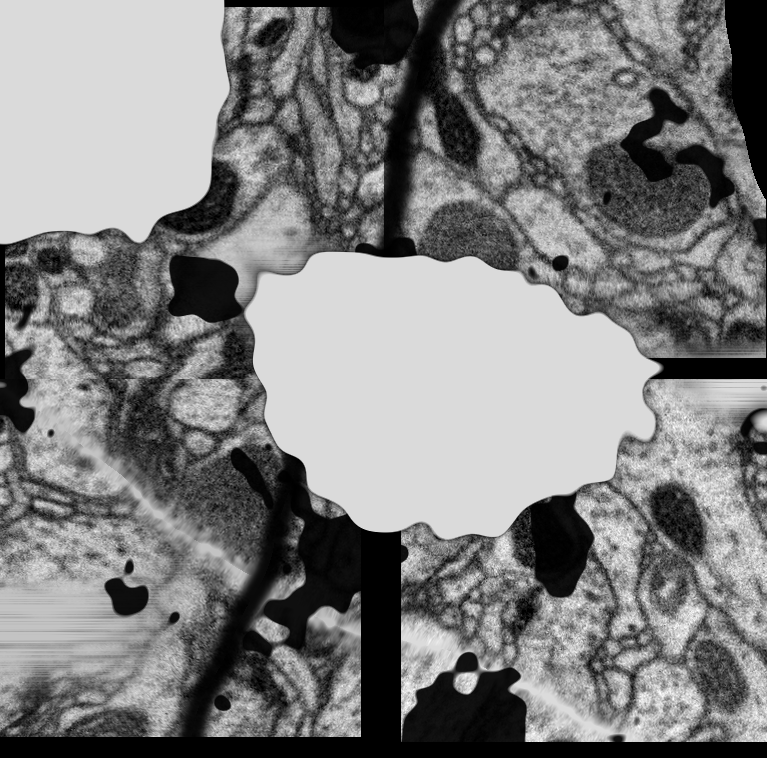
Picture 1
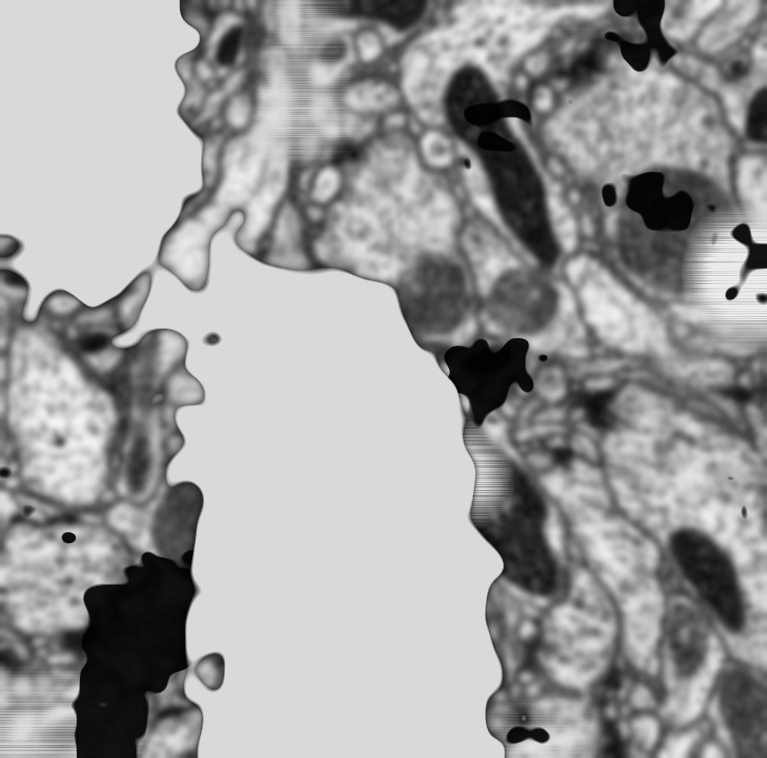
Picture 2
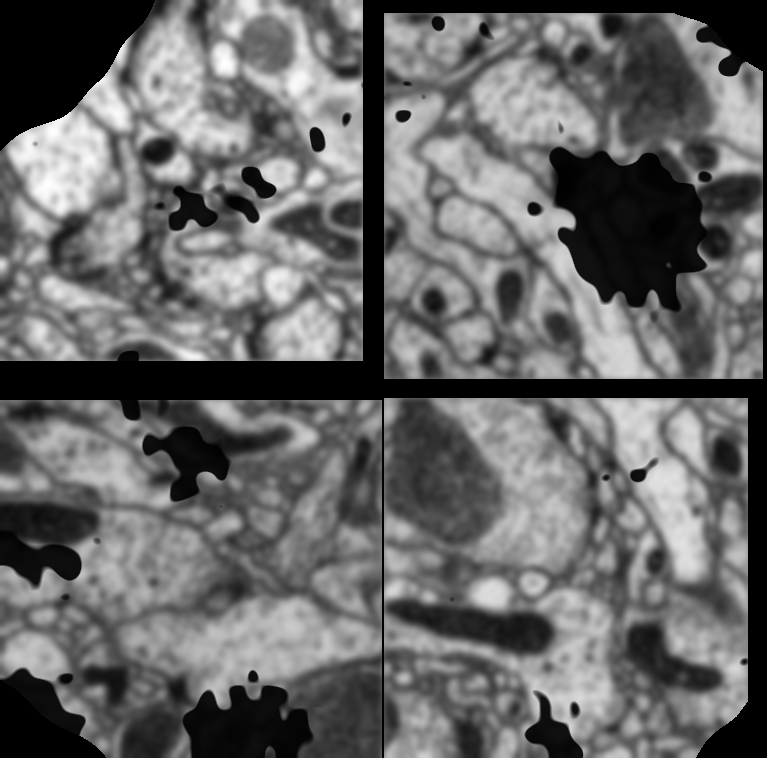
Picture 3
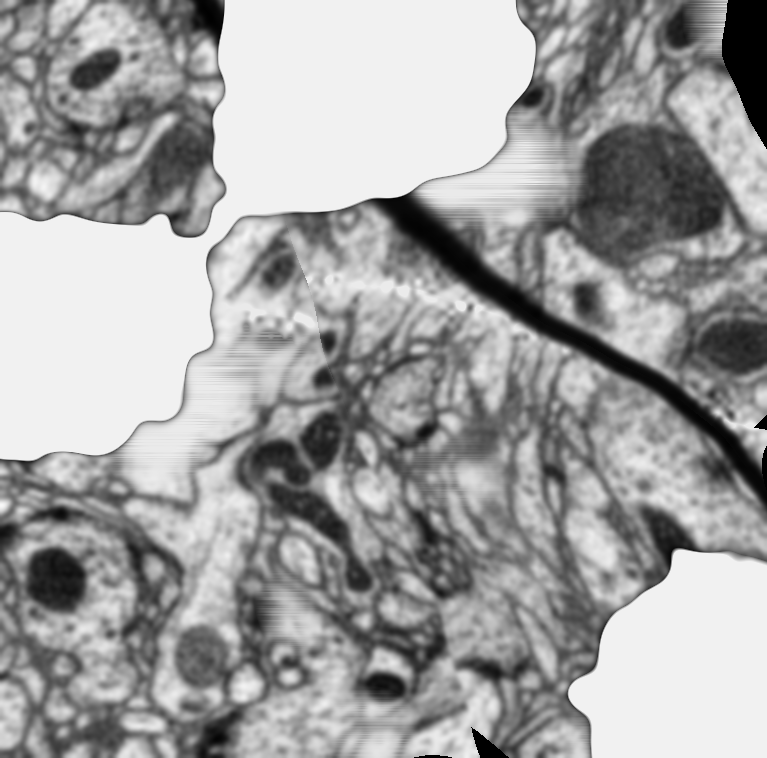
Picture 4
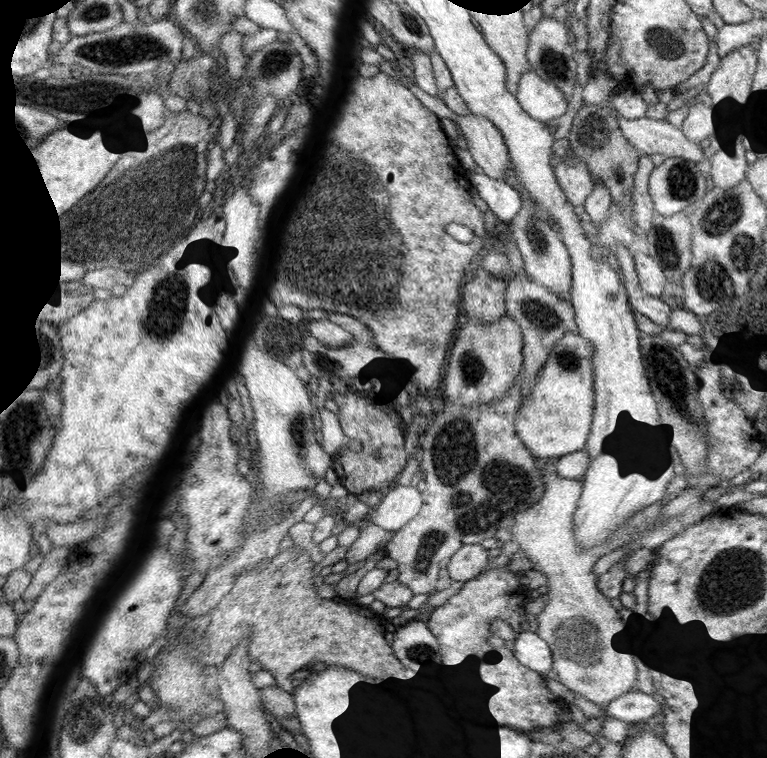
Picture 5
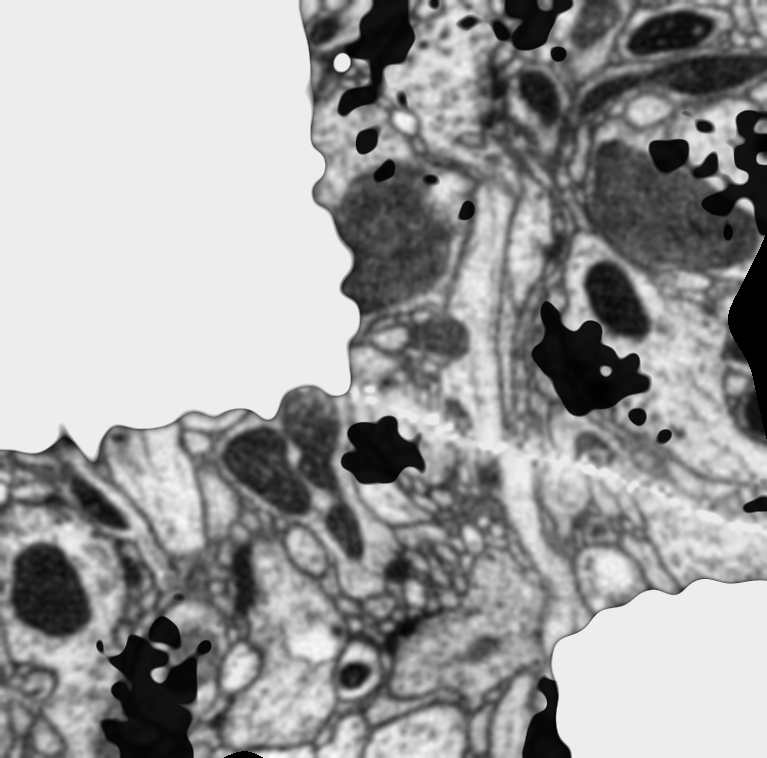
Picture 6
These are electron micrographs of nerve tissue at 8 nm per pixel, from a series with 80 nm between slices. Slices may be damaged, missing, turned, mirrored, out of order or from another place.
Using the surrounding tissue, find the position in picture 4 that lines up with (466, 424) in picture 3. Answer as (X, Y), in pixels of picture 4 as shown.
(391, 242)

